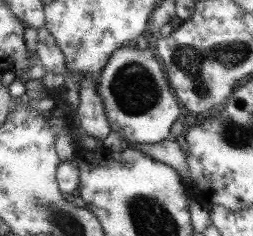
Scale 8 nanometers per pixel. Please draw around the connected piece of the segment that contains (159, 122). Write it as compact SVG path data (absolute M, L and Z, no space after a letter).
M123 43L123 46L111 54L110 61L102 70L98 86L99 96L102 97L105 104L107 119L115 134L119 134L131 143L141 143L141 145L161 143L161 141L167 140L167 137L171 135L173 123L183 114L183 109L179 107L179 103L171 91L159 61L155 59L155 55L151 53L149 48L139 51L139 49L127 47L127 43Z

